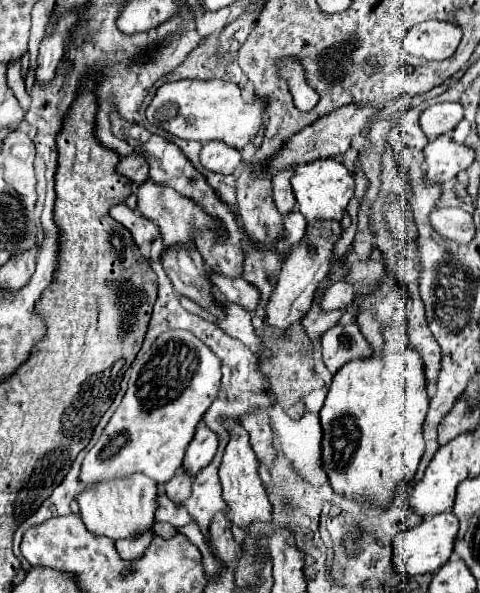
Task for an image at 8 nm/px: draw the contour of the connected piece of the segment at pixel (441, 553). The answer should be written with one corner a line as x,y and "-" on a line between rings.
442,512
432,518
424,518
422,524
416,528
410,528
406,532
400,532
392,540
392,568
400,576
418,576
418,574
434,574
446,560
450,558
454,550
454,540
458,534
458,518
452,512

